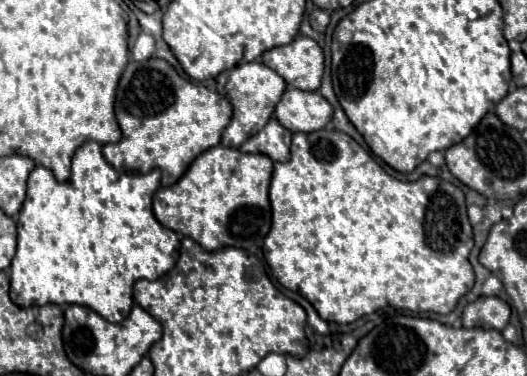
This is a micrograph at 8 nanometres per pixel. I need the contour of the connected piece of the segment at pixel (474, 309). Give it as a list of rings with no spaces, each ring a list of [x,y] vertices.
[[[481,296],[465,306],[461,320],[465,328],[503,330],[505,324],[509,322],[509,316],[511,316],[511,308],[505,300],[497,296]]]

